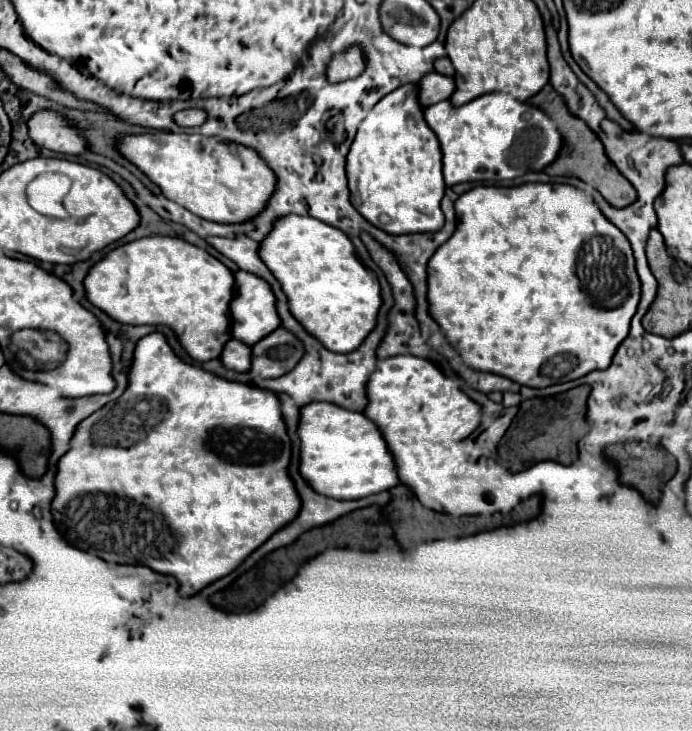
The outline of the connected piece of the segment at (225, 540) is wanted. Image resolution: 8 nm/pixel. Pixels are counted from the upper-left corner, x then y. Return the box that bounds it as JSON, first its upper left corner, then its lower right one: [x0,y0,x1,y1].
[52,332,302,596]

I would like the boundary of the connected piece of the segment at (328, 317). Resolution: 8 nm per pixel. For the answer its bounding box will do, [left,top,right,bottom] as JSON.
[260,214,382,352]

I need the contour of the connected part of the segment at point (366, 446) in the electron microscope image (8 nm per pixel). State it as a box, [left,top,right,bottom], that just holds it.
[298,402,400,500]

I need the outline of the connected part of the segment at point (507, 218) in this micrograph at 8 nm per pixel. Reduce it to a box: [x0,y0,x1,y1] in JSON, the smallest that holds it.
[428,183,640,388]

